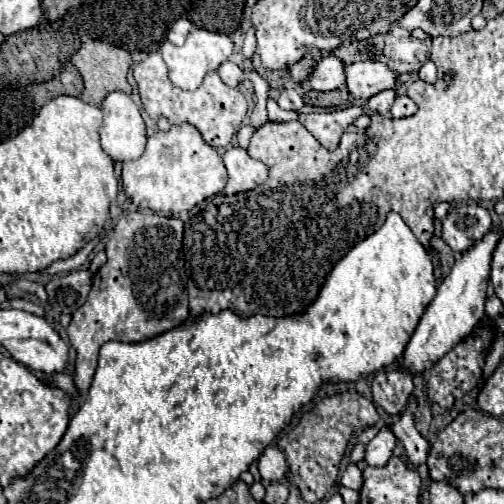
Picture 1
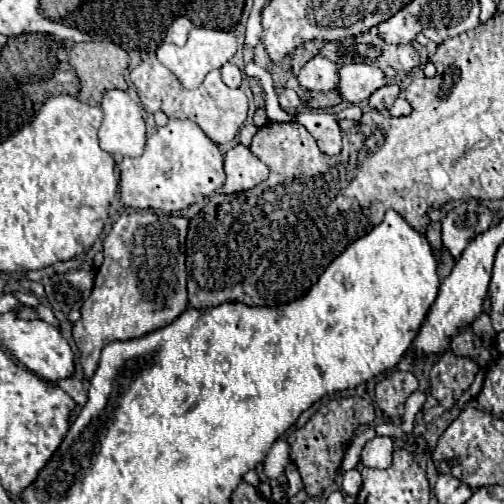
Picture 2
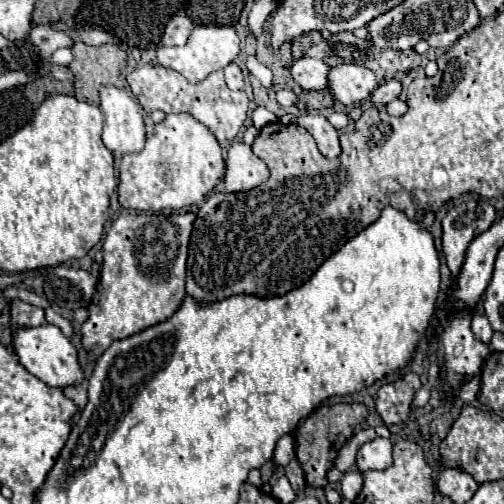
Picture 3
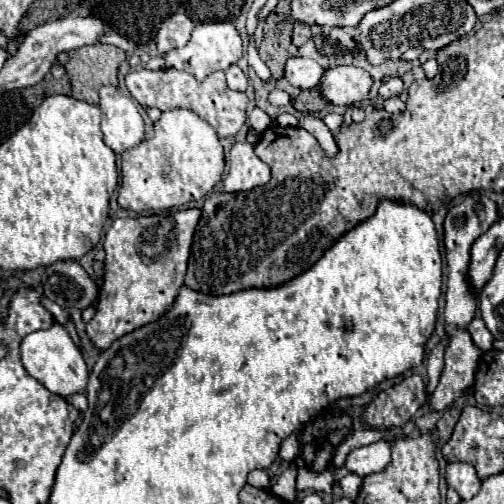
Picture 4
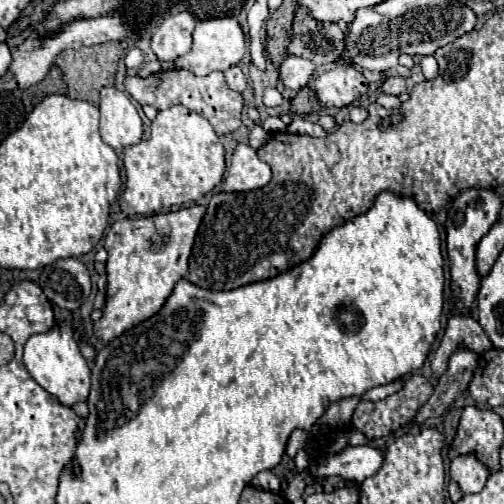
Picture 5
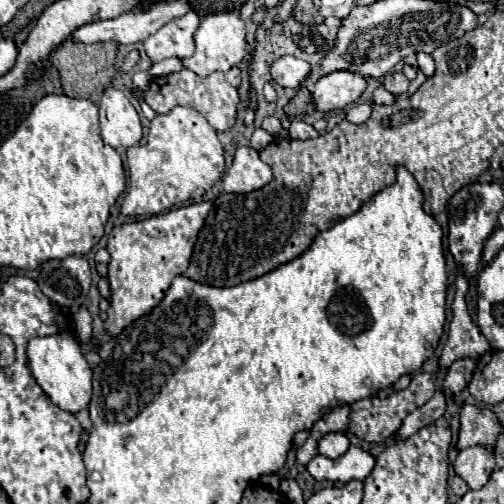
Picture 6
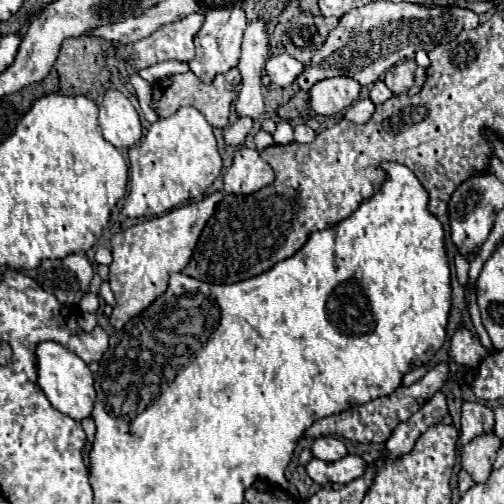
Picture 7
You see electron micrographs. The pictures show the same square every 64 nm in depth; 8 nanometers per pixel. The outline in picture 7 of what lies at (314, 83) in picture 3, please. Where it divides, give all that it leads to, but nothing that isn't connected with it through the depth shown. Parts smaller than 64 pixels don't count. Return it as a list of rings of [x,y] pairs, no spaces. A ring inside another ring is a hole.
[[[278,54],[278,56],[268,58],[264,70],[276,86],[284,88],[284,86],[290,86],[296,80],[296,76],[304,70],[304,64],[300,64],[298,60],[294,60],[288,54]]]

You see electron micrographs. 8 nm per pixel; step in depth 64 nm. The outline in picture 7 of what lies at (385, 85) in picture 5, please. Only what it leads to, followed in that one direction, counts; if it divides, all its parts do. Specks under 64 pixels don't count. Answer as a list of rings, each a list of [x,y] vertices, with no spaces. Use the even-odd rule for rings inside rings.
[[[406,60],[402,64],[392,66],[386,72],[386,86],[398,96],[398,94],[406,94],[412,84],[414,84],[414,70],[416,70],[416,62],[414,60]]]

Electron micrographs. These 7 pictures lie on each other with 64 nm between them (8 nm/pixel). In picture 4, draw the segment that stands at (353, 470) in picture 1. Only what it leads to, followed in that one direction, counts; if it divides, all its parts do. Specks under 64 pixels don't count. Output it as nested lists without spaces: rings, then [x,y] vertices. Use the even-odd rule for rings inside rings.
[[[346,474],[342,480],[340,480],[340,486],[342,486],[342,492],[346,498],[354,500],[358,496],[358,490],[360,490],[360,484],[362,484],[362,478],[356,476],[356,474]]]

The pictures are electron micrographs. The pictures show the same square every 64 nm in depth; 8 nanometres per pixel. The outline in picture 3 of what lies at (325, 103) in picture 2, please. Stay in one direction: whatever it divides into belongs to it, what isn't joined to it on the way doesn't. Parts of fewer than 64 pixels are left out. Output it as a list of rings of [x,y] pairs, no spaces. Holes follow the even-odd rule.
[[[304,90],[300,96],[298,96],[298,102],[296,102],[296,108],[300,112],[312,112],[312,110],[324,110],[324,108],[330,108],[334,104],[332,96],[328,90],[318,90],[318,92],[308,92]]]

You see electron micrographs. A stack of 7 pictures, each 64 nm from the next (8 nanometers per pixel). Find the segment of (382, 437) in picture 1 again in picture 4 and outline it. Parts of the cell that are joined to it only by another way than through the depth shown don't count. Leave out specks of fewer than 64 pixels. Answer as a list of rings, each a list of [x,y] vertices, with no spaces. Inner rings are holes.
[[[380,440],[380,442],[374,442],[370,446],[362,446],[362,448],[352,450],[346,456],[344,468],[348,472],[364,478],[368,474],[384,470],[388,460],[390,460],[390,444],[386,440]]]

